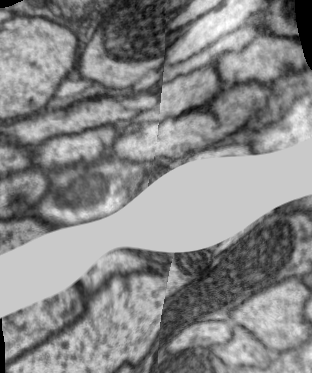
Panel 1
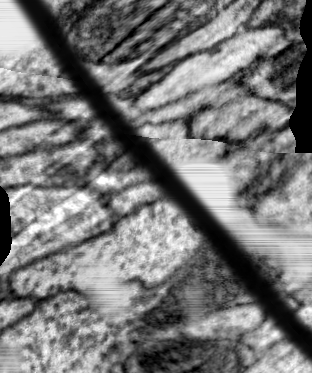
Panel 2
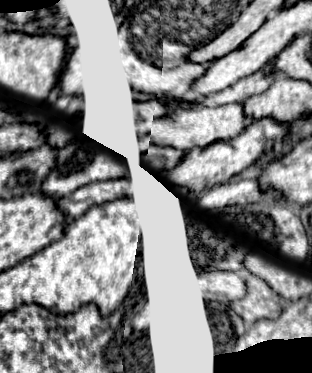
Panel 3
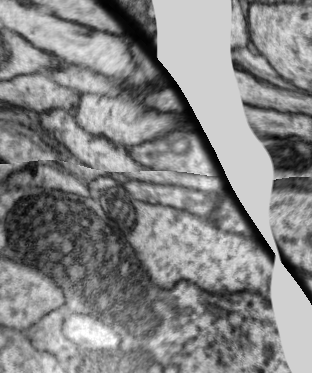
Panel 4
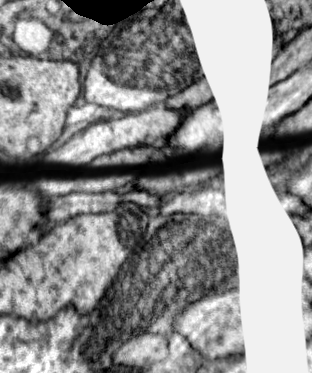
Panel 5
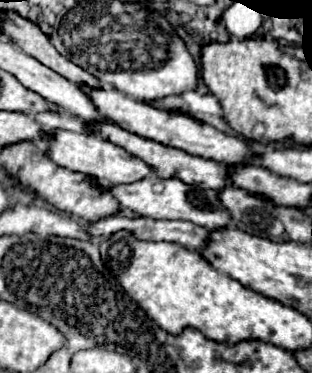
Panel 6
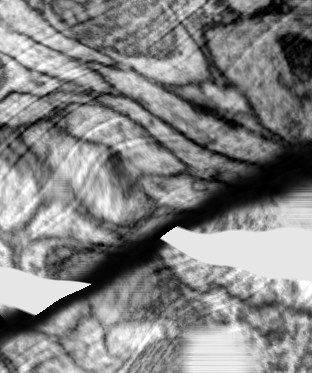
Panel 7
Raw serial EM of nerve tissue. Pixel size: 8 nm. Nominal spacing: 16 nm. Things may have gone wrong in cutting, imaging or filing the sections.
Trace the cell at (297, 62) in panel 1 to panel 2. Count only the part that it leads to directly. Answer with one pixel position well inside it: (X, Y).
(244, 116)

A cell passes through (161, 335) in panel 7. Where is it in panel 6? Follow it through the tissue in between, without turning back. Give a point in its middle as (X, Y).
(98, 366)

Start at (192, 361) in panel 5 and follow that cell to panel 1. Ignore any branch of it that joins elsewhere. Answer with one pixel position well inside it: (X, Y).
(245, 350)

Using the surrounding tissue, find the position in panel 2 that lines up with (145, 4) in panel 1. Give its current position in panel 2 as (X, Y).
(122, 5)

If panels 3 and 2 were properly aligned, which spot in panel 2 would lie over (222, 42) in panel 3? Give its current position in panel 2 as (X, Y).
(201, 35)

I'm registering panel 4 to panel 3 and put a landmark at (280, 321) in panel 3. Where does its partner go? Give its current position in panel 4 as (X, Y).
(32, 350)

